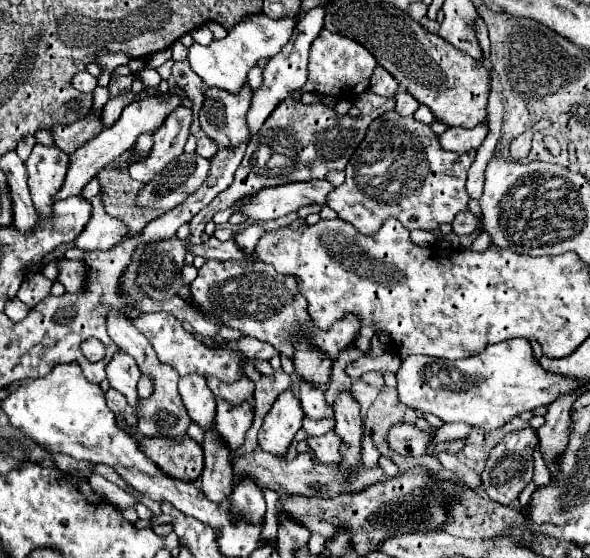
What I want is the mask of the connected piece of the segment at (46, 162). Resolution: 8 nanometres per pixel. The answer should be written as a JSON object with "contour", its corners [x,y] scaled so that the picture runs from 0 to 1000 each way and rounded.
{"contour":[[[61,256],[44,301],[58,369],[71,387],[81,387],[88,380],[88,351],[102,341],[115,305],[115,280],[93,260]]]}

